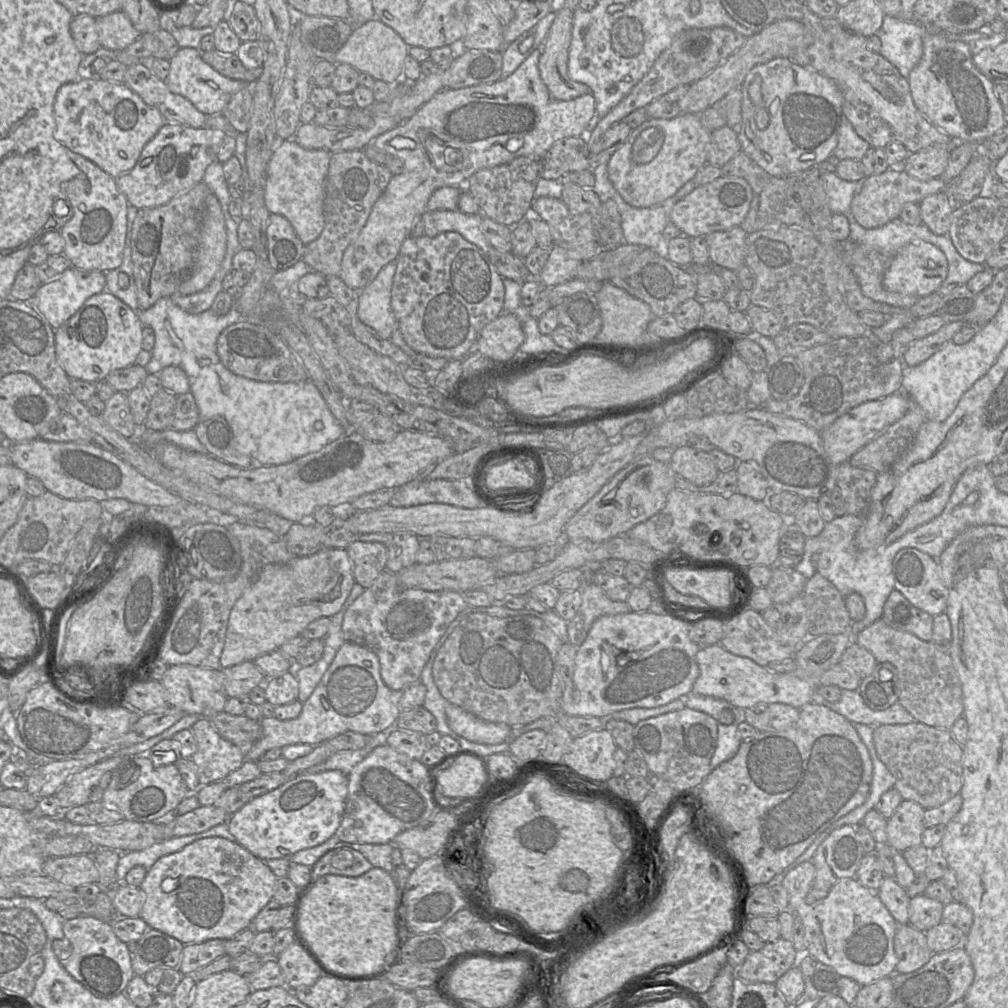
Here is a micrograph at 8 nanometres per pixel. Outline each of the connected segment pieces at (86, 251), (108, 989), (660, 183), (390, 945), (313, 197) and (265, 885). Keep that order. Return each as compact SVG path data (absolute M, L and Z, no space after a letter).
M68 150L68 155L86 176L61 184L61 192L68 198L73 209L72 218L60 230L64 240L63 255L72 267L83 271L114 270L123 262L128 201L119 191L115 178L77 153Z
M79 916L63 924L64 937L56 939L52 948L66 971L98 997L110 998L124 990L135 975L127 943L114 933L111 921L93 916Z
M681 113L670 119L647 119L632 130L625 143L610 157L607 163L609 179L629 205L647 208L659 204L673 196L689 180L693 180L695 174L707 163L710 138L711 132L703 127L696 114Z
M372 867L355 877L321 876L300 901L299 938L333 972L351 976L373 973L390 960L396 945L396 901L397 887L384 869Z
M279 140L267 167L264 202L270 213L289 220L304 245L317 239L324 228L324 199L330 153L302 148L295 140Z
M207 837L179 852L159 858L147 871L139 888L144 895L140 917L149 928L186 944L230 939L249 927L276 890L276 875L263 860L237 841Z

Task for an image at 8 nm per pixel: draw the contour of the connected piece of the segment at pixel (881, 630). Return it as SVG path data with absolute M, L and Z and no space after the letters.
M878 619L855 636L853 642L867 649L877 663L891 663L898 671L900 695L898 702L918 721L928 726L951 730L955 721L963 716L962 686L949 653L942 652L932 641L923 641L917 636L889 626Z

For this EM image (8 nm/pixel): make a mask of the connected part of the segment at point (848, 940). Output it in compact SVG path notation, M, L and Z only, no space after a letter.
M809 860L790 870L781 882L789 893L789 909L803 923L806 953L861 986L891 977L898 963L894 950L898 923L880 900L877 890L863 886L856 877L842 878L833 885L826 897L808 904L806 896L814 878L815 865Z

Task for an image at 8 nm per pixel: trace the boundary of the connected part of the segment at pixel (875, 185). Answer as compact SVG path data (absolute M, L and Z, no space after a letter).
M889 168L884 173L872 174L862 180L860 190L852 199L851 211L862 227L878 228L899 217L905 204L910 202L919 204L925 197L944 191L948 185L949 183L942 178L919 180L905 171L897 172Z

